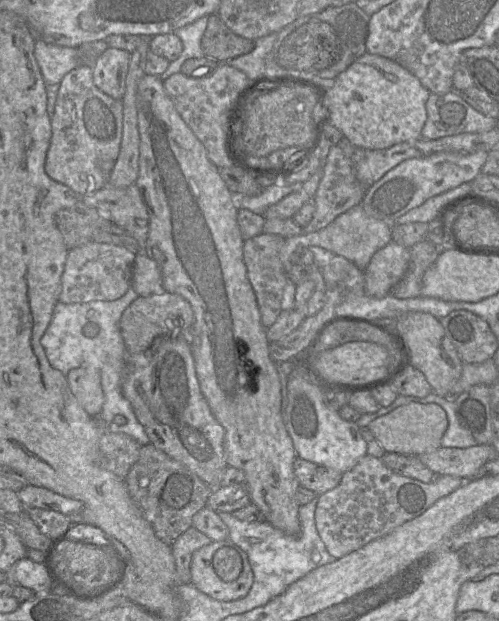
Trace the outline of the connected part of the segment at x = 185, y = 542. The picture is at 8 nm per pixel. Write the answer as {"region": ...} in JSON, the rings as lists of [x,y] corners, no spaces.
{"region":[[[191,526],[172,543],[171,548],[175,560],[178,584],[191,583],[192,555],[211,542],[212,540],[209,537]]]}

